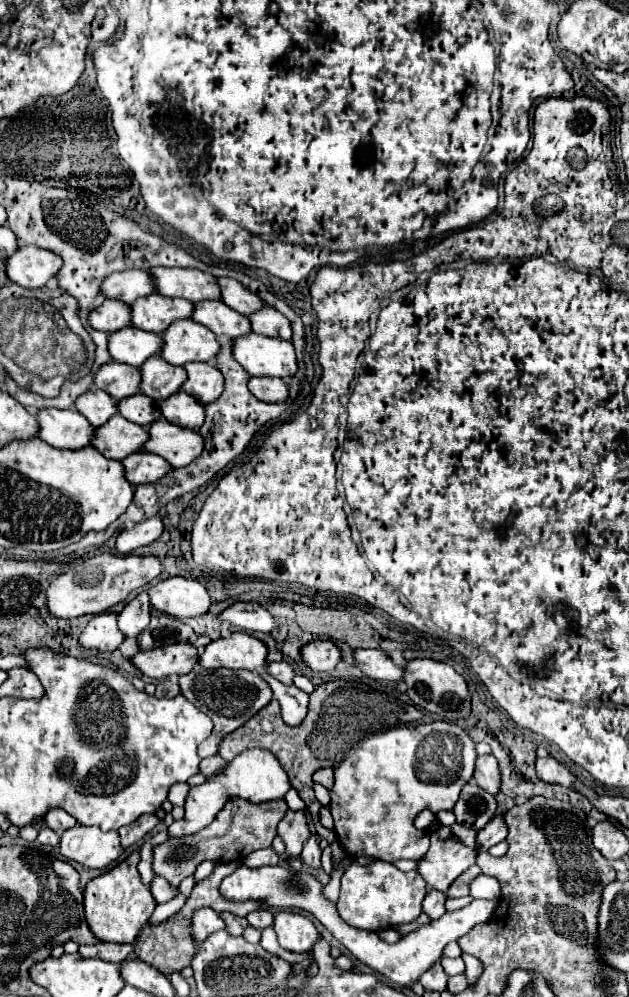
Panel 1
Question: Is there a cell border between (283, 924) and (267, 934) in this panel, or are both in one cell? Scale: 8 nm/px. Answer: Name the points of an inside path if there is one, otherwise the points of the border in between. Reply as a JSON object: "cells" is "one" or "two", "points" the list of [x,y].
{"cells":"two","points":[[272,926],[274,928],[274,931],[276,932],[278,943],[284,949],[287,949],[290,953],[293,954],[302,954],[305,952],[308,953]]}

